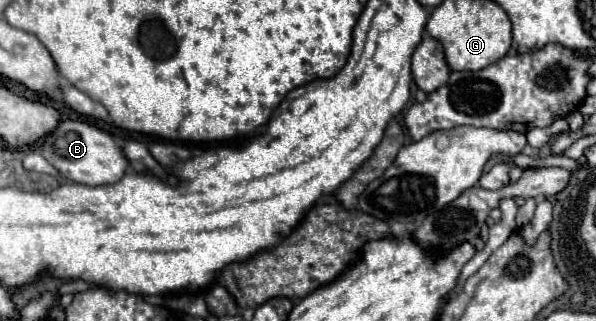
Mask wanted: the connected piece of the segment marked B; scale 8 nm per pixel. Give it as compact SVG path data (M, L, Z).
M63 120L59 126L45 136L41 144L41 152L49 164L53 164L61 176L69 178L71 182L87 184L87 186L101 186L107 182L119 182L119 178L127 170L127 158L123 158L121 148L113 142L113 138L81 120Z

